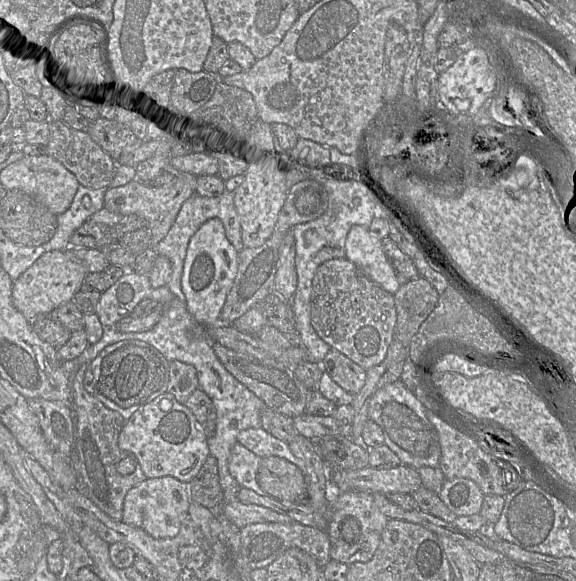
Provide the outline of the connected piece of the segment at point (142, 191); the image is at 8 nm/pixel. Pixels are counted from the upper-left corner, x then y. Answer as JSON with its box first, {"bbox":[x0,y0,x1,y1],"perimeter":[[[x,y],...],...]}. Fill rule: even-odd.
{"bbox":[104,172,197,248],"perimeter":[[[177,172],[171,183],[159,187],[135,179],[119,187],[107,188],[104,207],[123,216],[135,214],[144,218],[150,229],[150,248],[154,248],[168,234],[184,202],[196,193],[196,182],[197,176],[186,172]]]}

